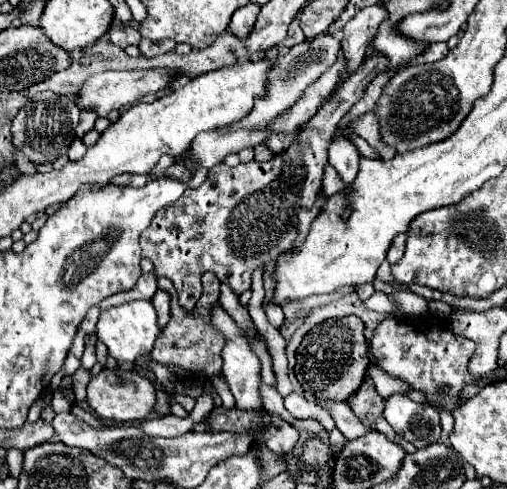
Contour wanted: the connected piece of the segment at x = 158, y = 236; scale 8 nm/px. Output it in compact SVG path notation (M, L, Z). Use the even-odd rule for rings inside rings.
M370 47L364 65L334 93L332 101L326 101L318 109L316 117L304 125L298 141L294 145L290 145L290 149L286 153L272 157L268 163L248 161L248 163L240 163L236 167L218 163L210 169L210 175L204 181L204 185L200 185L198 189L188 187L184 191L184 195L170 209L158 211L158 215L152 219L146 233L142 233L142 237L140 237L142 257L148 257L154 263L156 277L166 277L172 281L172 285L178 291L178 303L184 311L188 311L188 313L194 311L194 307L200 299L202 273L212 271L216 277L220 277L222 283L230 285L234 289L234 293L240 295L250 289L250 285L252 285L250 275L256 267L264 267L266 261L276 259L278 255L286 253L292 247L292 243L296 239L296 225L298 225L296 215L298 215L300 207L314 205L314 201L320 193L324 165L328 163L328 147L330 147L330 141L336 133L340 119L350 111L350 107L356 101L360 101L368 83L378 73L382 73L386 65L388 65L388 59L382 55L374 55L374 51Z

